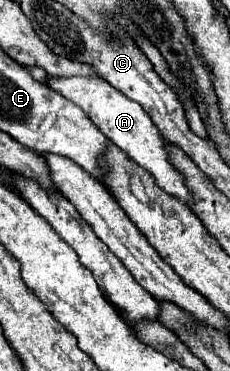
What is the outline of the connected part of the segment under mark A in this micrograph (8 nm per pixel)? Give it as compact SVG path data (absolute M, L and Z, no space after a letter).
M50 77L48 87L60 93L62 97L66 97L68 101L76 103L114 145L118 145L140 167L148 169L164 191L168 191L170 195L178 197L184 203L190 203L190 191L184 185L184 177L168 161L168 153L164 149L166 139L152 125L150 117L136 101L126 99L126 95L122 95L102 77Z

